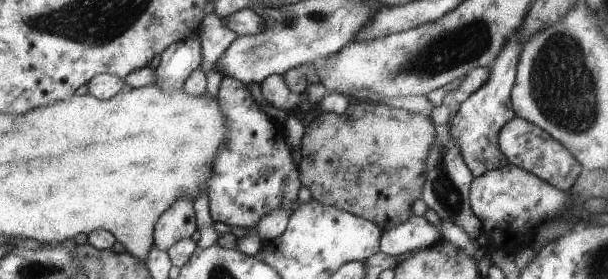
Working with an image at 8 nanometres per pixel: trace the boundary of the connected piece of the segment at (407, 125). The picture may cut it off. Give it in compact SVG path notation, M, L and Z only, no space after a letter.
M362 98L355 104L350 104L349 109L343 114L335 114L332 112L323 111L313 121L305 126L305 135L301 141L301 162L300 163L300 179L303 185L307 187L312 194L312 199L323 206L337 207L342 211L360 216L363 219L371 220L372 223L379 225L384 232L393 230L401 223L406 223L411 218L411 205L413 201L419 199L421 189L424 189L424 184L427 182L427 160L429 151L432 150L432 144L436 142L436 126L429 119L426 113L413 113L405 109L397 109L389 107L386 104L375 104L367 98Z

